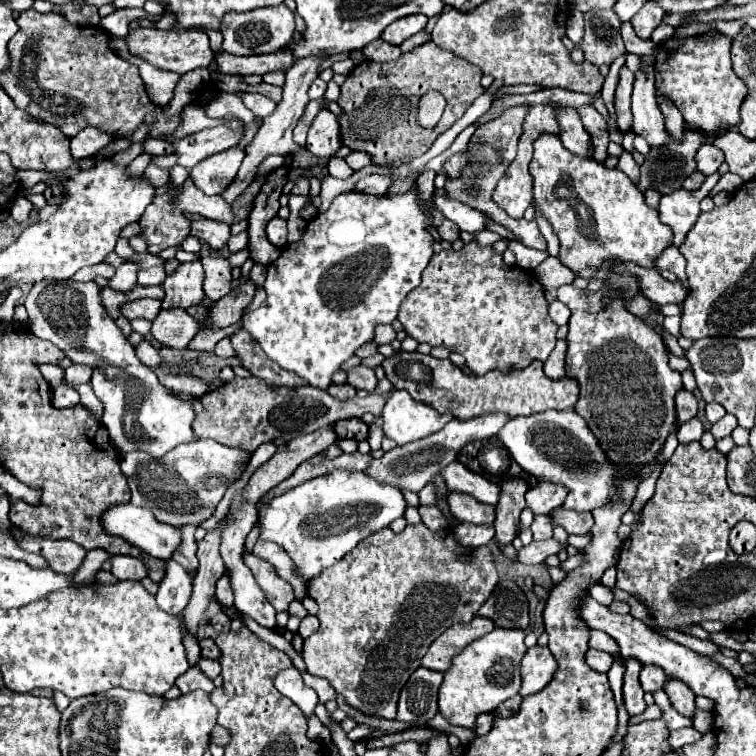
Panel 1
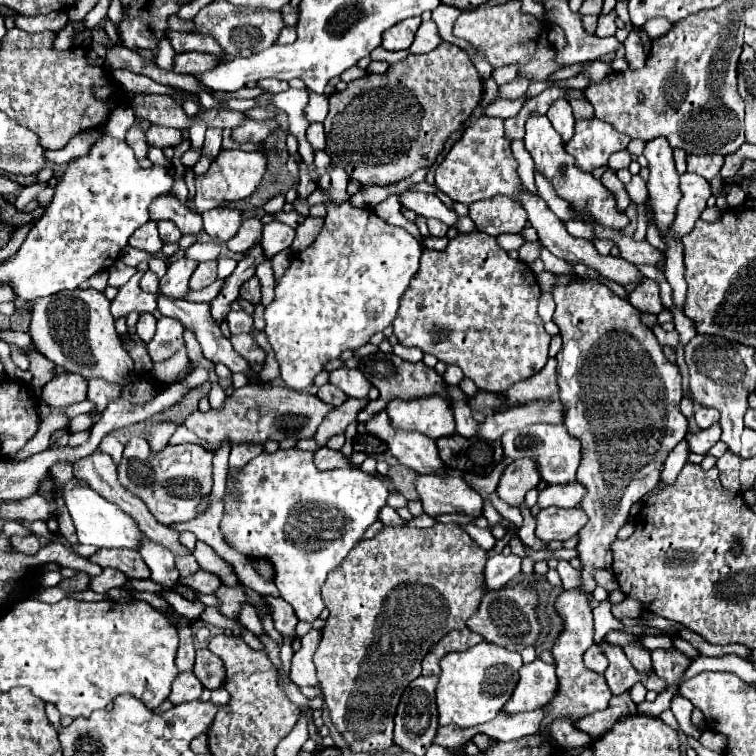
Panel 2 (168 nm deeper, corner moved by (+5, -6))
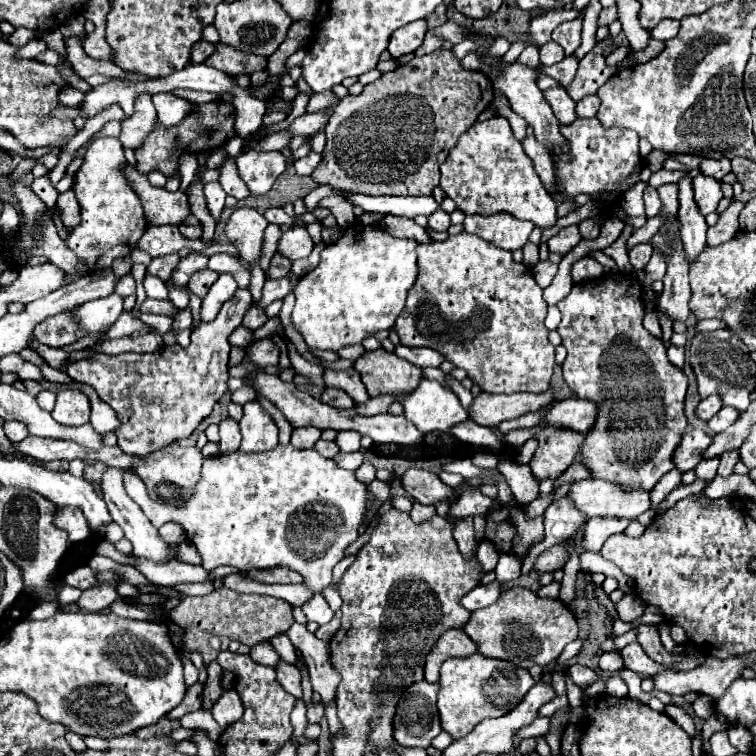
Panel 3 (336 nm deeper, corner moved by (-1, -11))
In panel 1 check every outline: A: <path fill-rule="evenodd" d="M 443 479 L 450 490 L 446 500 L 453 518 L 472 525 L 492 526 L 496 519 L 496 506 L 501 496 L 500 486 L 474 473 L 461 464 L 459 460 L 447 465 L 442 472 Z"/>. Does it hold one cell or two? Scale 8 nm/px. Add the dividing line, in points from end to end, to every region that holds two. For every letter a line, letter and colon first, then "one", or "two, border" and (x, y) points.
A: two, border (450, 491), (465, 492), (475, 499), (495, 507)

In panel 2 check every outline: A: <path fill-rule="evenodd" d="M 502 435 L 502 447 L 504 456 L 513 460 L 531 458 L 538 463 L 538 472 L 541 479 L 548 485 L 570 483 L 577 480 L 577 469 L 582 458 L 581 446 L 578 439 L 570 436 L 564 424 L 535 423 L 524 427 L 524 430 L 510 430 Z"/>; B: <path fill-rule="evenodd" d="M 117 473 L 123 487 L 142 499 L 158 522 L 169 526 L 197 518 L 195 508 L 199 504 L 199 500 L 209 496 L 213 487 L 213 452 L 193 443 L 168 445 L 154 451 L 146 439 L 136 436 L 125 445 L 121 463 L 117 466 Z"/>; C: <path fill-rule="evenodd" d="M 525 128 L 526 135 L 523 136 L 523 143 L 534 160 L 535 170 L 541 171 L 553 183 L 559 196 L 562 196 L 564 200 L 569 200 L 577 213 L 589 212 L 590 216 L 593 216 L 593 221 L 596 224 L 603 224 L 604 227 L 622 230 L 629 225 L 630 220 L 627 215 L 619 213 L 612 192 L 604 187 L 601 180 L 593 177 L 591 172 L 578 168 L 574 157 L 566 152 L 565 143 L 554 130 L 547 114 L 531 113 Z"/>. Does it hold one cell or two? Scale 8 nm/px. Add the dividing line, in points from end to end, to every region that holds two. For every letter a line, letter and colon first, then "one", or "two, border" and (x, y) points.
A: one
B: one
C: one

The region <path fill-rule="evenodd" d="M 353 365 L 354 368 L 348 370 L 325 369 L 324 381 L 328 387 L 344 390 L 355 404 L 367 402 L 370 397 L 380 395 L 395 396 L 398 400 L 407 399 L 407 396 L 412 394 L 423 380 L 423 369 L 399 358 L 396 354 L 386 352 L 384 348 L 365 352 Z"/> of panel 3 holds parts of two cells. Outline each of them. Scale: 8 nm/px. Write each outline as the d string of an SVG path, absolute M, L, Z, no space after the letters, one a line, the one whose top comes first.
M384 348L365 352L353 365L370 397L391 395L398 400L407 399L423 380L423 369Z
M355 368L339 371L325 369L324 381L328 387L344 390L354 400L355 404L367 402L370 399L360 374Z

